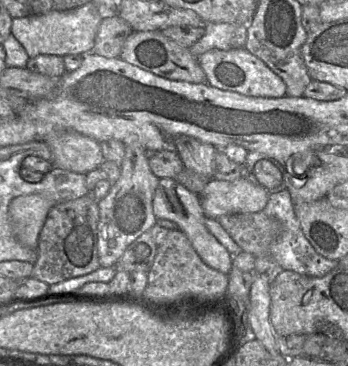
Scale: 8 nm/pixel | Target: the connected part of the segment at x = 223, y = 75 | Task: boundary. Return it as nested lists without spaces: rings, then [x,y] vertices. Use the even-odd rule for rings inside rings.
[[[244,47],[227,51],[211,49],[198,56],[197,61],[206,75],[206,83],[212,87],[252,97],[286,96],[287,87],[284,81]]]

